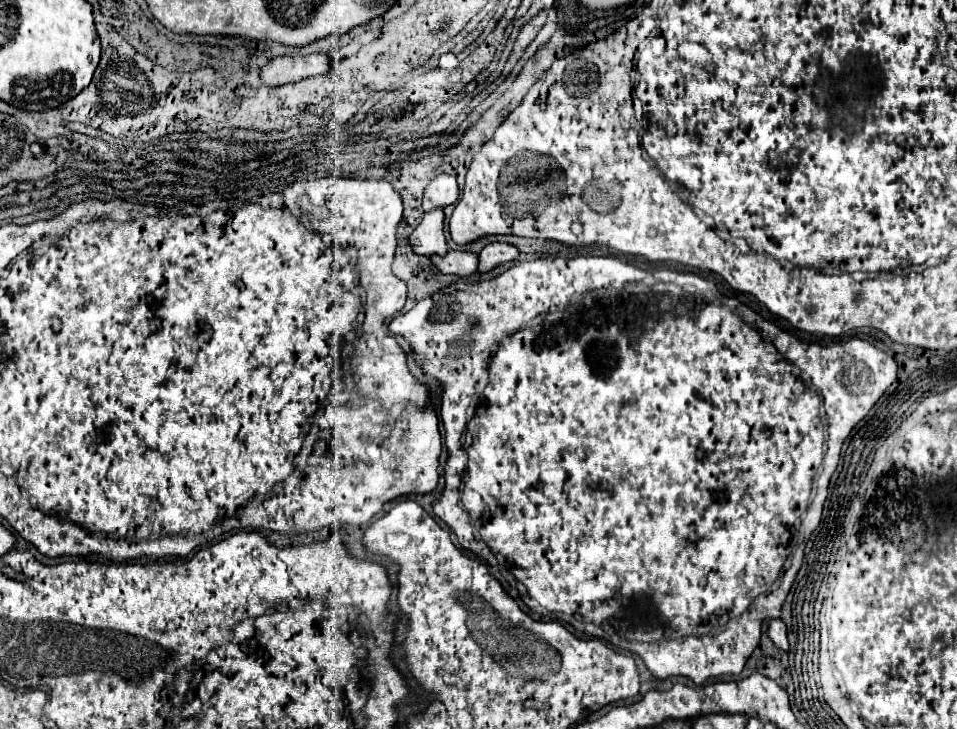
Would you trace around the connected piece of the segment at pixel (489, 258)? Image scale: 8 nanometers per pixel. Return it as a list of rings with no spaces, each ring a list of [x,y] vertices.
[[[505,241],[487,243],[483,247],[483,251],[479,253],[479,271],[481,273],[489,271],[499,263],[507,263],[507,261],[513,261],[517,257],[519,257],[519,249],[511,243],[505,243]]]

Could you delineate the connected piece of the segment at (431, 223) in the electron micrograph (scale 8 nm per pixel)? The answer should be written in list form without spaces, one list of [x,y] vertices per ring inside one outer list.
[[[431,209],[423,215],[421,223],[409,237],[409,245],[415,253],[427,257],[447,251],[447,241],[443,235],[443,209]]]

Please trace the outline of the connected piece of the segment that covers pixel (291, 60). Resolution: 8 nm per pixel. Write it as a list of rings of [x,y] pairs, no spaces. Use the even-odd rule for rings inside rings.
[[[311,53],[311,55],[293,55],[293,57],[275,57],[261,69],[261,79],[267,85],[283,85],[299,81],[311,75],[323,75],[331,69],[329,53]]]

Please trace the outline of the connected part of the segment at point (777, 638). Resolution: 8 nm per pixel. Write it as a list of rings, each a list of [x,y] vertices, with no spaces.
[[[771,619],[769,621],[769,637],[771,637],[771,641],[779,647],[779,649],[783,649],[783,651],[787,651],[787,627],[785,627],[785,623],[783,623],[783,619]]]

